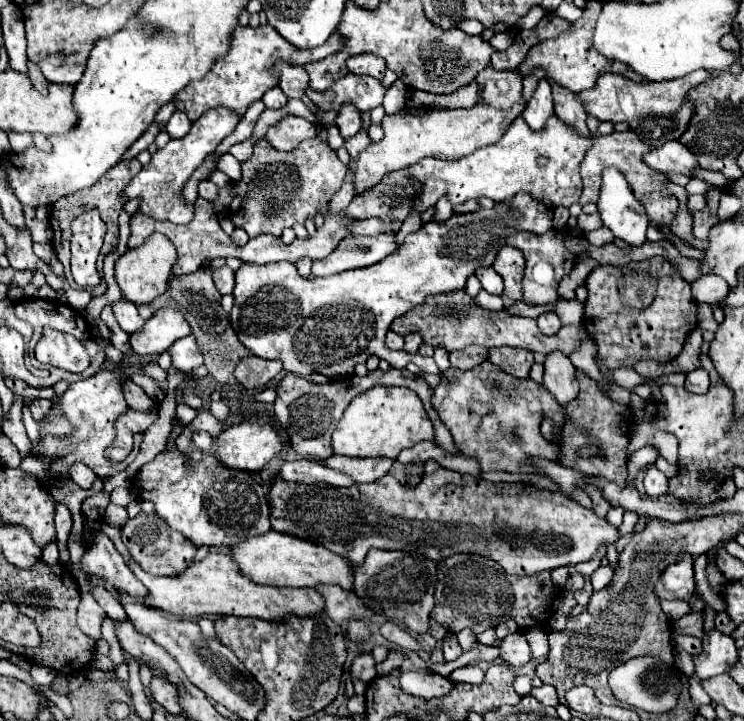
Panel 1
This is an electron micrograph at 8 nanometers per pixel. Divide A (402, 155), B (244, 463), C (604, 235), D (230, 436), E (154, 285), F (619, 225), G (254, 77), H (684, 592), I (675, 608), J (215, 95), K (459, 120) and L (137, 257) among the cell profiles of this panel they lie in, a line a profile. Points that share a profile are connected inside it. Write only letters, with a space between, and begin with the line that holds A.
A K
B D
C
E L
F
G J
H
I

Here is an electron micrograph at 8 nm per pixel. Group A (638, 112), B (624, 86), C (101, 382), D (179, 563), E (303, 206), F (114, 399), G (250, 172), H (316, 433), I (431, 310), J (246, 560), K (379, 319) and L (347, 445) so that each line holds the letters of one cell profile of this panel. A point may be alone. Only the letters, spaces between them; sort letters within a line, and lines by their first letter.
A B
C F
D
E G
H
I
J
K
L

